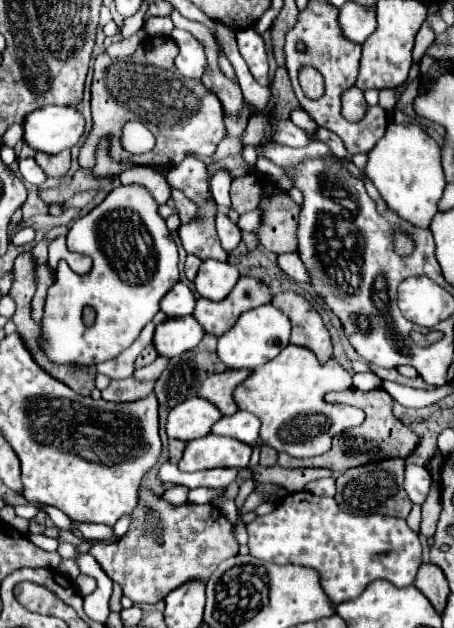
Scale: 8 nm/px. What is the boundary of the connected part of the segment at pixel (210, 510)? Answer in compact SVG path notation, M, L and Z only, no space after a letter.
M139 487L129 531L115 545L95 543L89 553L133 603L159 603L189 579L207 581L221 561L237 555L237 549L239 543L233 527L217 507L193 503L173 505L151 489Z

